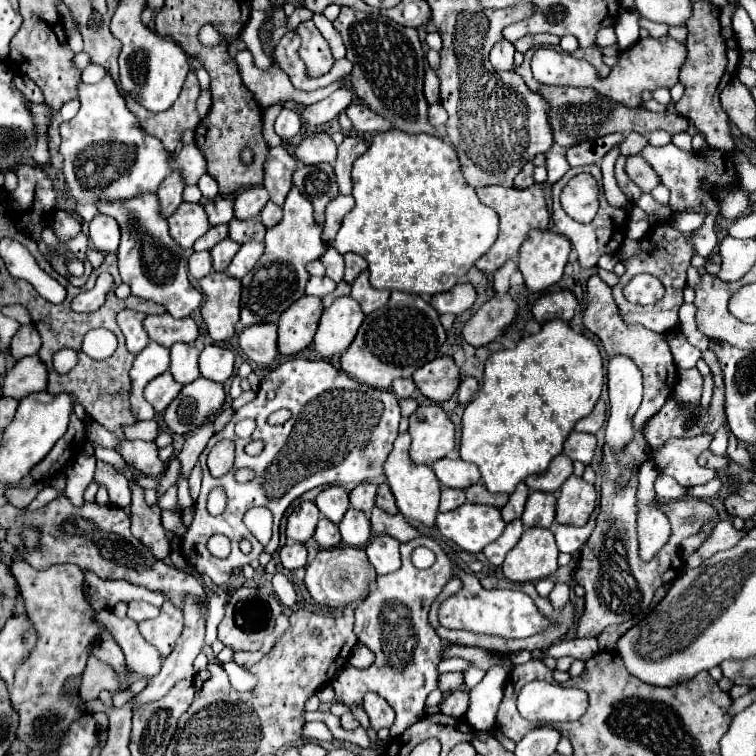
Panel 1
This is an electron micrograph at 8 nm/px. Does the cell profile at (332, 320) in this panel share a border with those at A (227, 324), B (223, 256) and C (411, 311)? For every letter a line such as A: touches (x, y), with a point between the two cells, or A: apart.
A: apart
B: apart
C: touches (354, 335)

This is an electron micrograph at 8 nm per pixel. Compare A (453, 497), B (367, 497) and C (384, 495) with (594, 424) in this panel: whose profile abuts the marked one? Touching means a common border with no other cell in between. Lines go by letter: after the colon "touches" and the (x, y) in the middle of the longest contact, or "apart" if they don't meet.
A: apart
B: apart
C: apart

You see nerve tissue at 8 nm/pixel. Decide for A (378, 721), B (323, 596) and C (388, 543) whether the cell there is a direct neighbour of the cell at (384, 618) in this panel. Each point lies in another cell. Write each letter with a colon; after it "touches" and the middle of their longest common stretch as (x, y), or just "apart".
A: touches (384, 700)
B: touches (369, 592)
C: touches (400, 565)

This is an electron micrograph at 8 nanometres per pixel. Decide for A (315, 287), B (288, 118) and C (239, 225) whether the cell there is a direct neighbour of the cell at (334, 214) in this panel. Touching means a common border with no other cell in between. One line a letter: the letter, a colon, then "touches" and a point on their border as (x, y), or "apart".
A: apart
B: apart
C: apart

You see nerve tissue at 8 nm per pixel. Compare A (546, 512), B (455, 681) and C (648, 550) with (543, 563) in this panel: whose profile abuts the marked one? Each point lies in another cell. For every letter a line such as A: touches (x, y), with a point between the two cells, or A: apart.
A: touches (539, 527)
B: apart
C: apart

